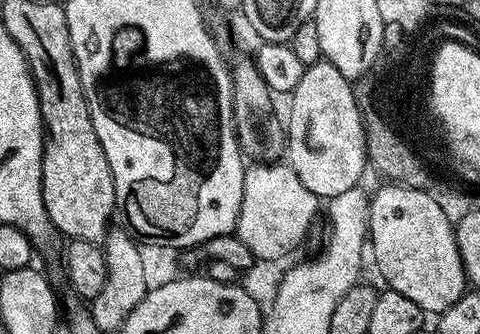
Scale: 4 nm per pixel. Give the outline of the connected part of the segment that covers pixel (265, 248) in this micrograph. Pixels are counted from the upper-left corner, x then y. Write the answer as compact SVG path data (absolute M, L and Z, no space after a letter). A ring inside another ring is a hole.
M273 161L267 165L252 165L244 173L244 192L240 216L236 222L235 235L250 249L253 260L285 256L286 253L297 250L300 242L308 235L312 222L316 219L318 198L302 185L298 177L288 165Z

